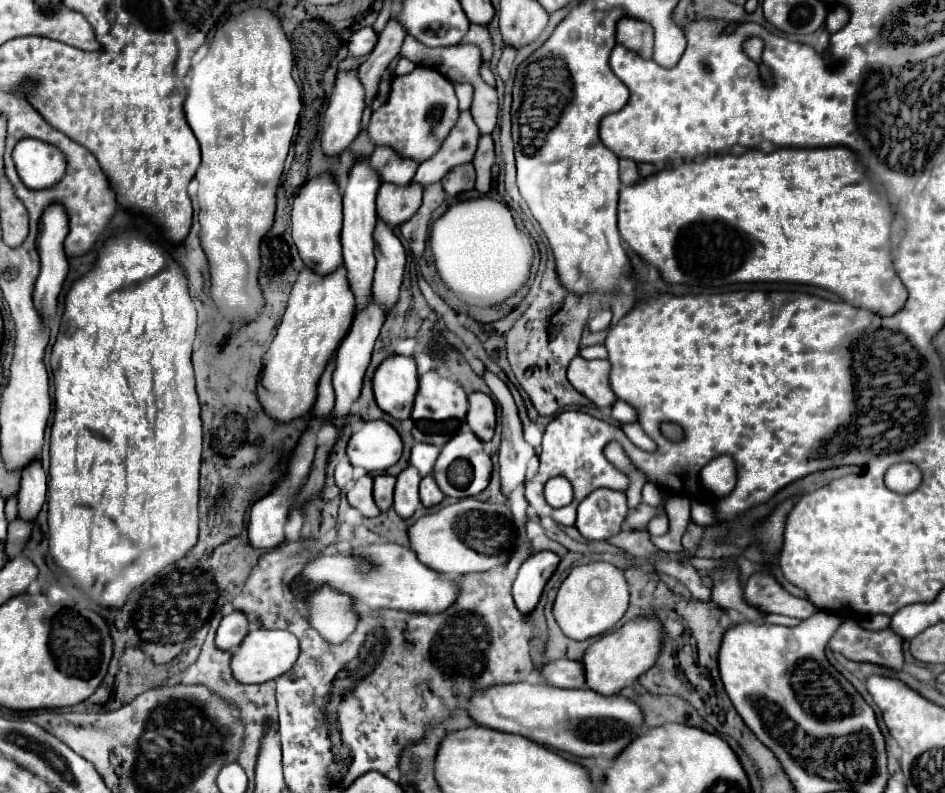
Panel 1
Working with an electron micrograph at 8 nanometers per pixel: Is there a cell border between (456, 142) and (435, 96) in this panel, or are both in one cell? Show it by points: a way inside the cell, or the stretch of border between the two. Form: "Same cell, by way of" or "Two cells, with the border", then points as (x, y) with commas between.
Two cells, with the border (419, 164), (431, 160), (435, 153), (439, 152), (443, 141), (446, 141), (449, 133), (454, 130), (459, 120), (460, 112)

